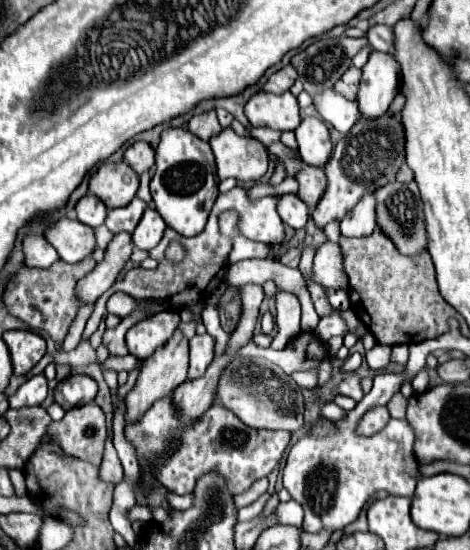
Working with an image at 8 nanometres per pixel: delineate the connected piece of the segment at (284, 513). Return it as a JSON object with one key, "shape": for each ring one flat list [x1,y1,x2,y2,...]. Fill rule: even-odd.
{"shape":[[294,500,284,502,284,504,278,504,278,508,276,508,276,524,300,528,302,516,304,516,304,512,302,512,300,504,296,504]]}

